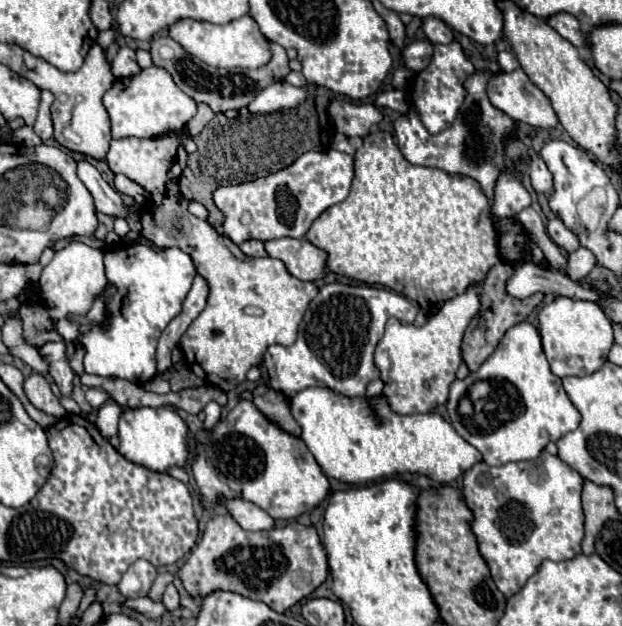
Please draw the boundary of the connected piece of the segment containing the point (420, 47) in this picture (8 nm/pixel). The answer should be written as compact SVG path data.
M411 39L403 49L405 67L413 73L423 71L423 67L427 67L427 63L431 61L431 57L433 57L433 45L429 41Z

